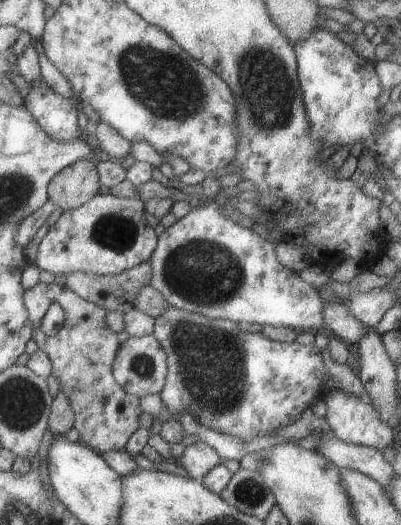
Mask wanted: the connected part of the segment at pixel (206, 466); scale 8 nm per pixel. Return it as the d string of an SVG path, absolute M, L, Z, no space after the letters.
M199 439L187 446L175 460L194 481L203 479L221 461L216 450Z

